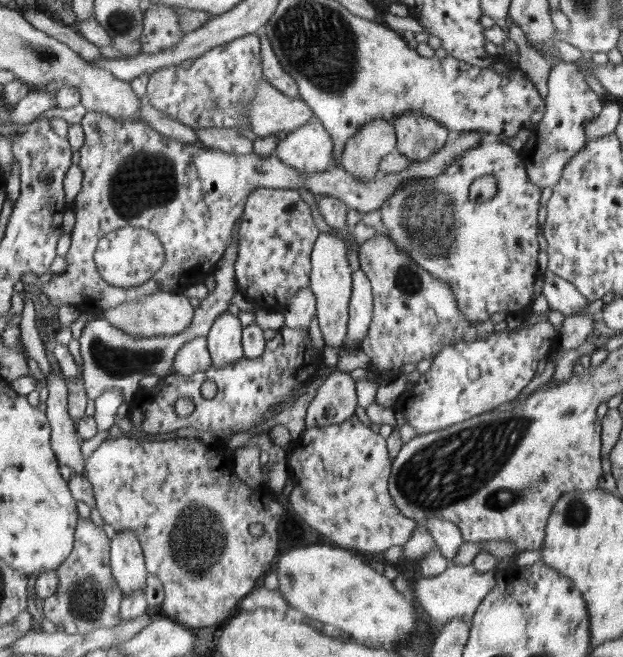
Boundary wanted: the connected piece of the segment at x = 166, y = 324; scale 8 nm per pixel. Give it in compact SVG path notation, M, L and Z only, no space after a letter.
M154 292L146 295L146 299L130 301L121 306L106 309L106 319L110 320L117 328L132 333L138 337L172 336L180 334L194 322L194 315L198 307L194 307L194 300L190 300L179 292Z

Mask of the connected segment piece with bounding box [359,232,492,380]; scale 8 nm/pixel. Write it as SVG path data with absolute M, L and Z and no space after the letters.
M385 232L376 233L360 245L359 263L370 280L374 302L372 322L360 350L370 358L371 368L380 371L380 380L400 374L404 364L429 360L444 347L480 340L466 338L470 330L472 336L486 334L482 338L492 332L490 319L476 323L466 319L449 283L426 271Z

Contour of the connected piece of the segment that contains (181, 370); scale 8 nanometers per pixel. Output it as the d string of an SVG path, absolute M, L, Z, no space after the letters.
M196 337L182 345L176 353L172 371L182 376L192 376L212 368L212 354L207 337Z

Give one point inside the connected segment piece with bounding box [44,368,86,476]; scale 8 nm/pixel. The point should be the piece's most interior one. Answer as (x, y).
(66, 441)

